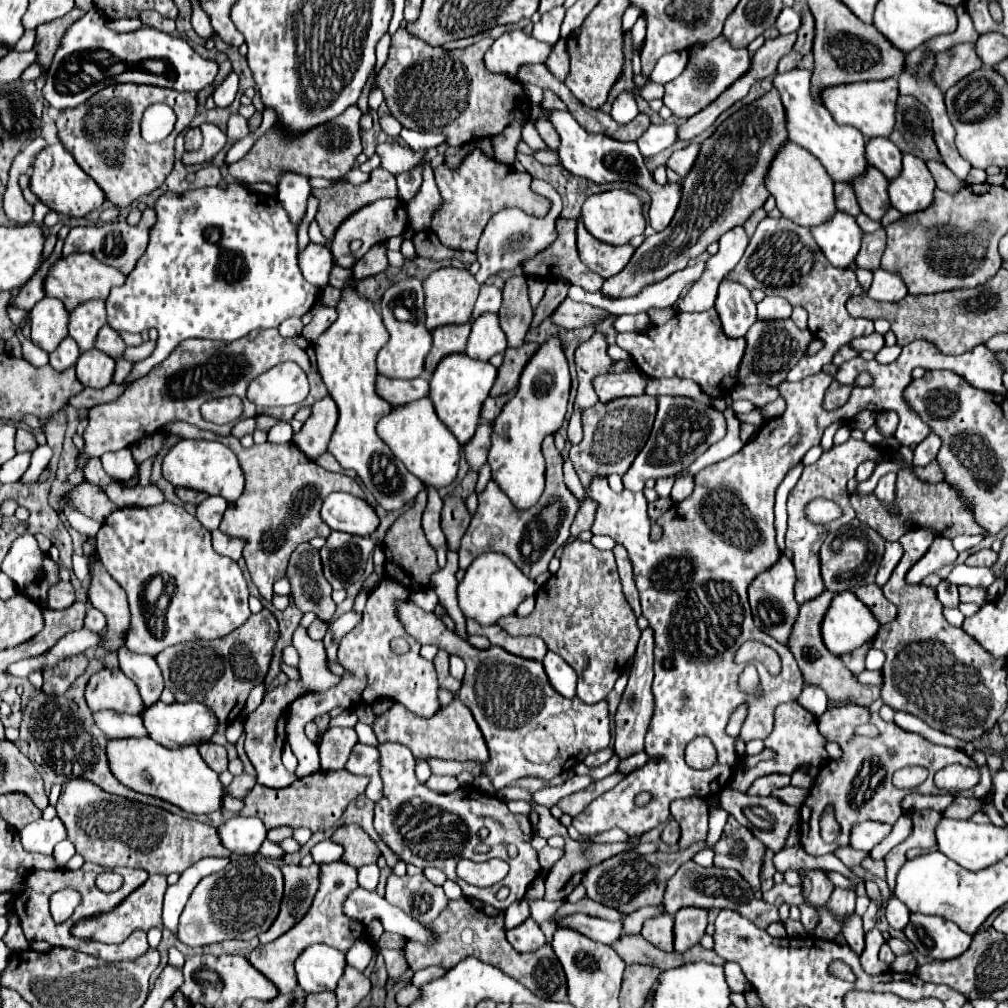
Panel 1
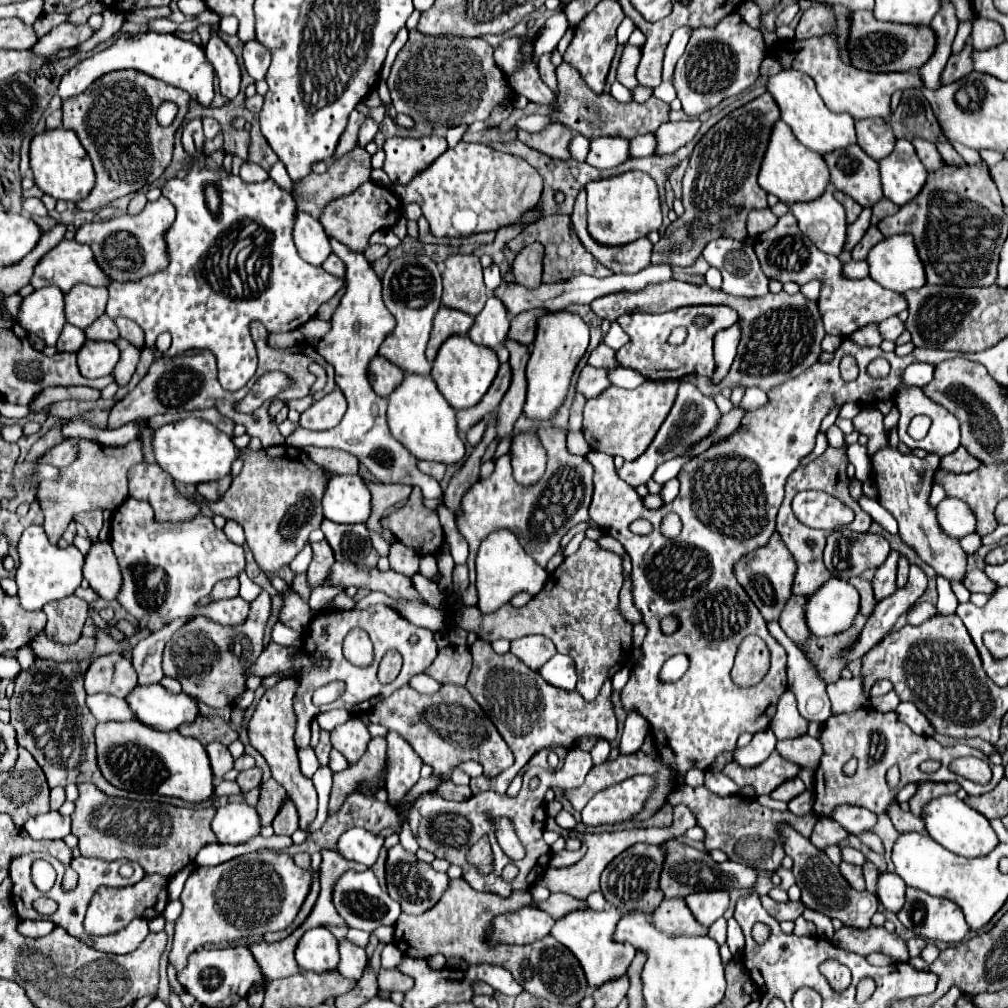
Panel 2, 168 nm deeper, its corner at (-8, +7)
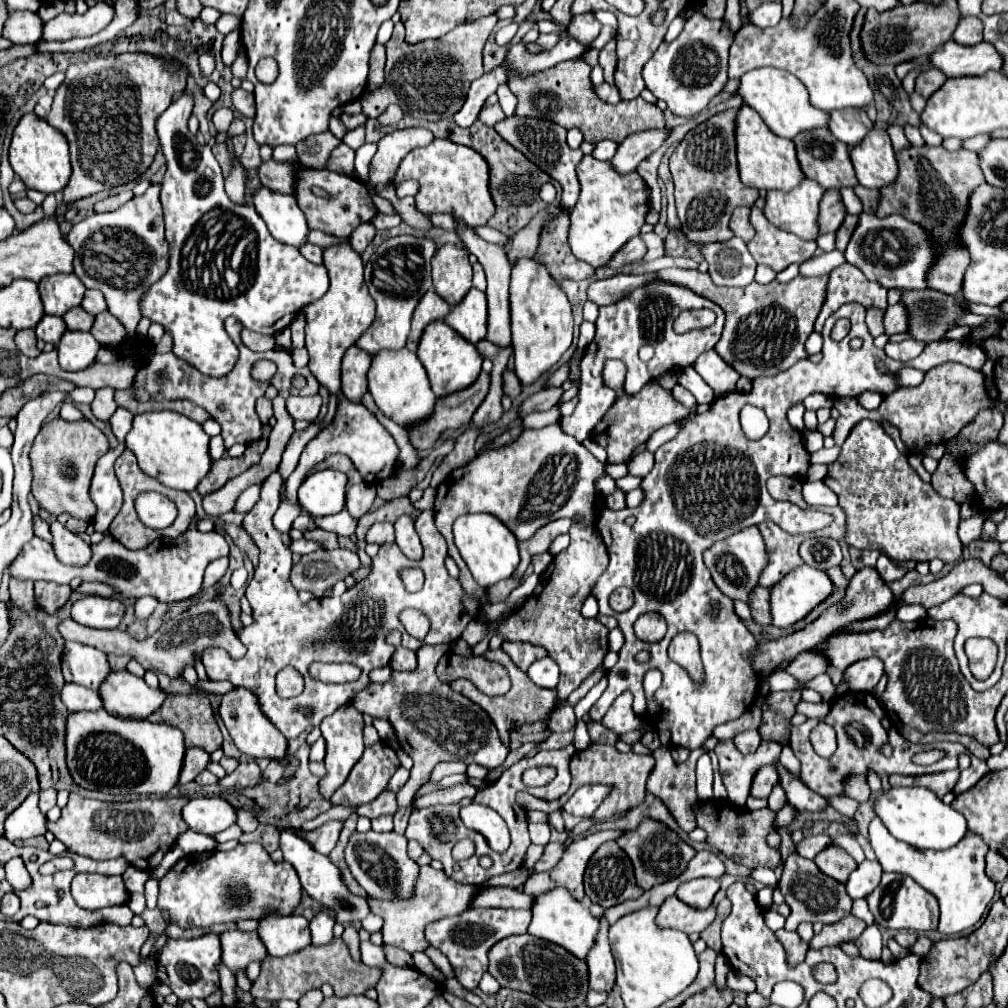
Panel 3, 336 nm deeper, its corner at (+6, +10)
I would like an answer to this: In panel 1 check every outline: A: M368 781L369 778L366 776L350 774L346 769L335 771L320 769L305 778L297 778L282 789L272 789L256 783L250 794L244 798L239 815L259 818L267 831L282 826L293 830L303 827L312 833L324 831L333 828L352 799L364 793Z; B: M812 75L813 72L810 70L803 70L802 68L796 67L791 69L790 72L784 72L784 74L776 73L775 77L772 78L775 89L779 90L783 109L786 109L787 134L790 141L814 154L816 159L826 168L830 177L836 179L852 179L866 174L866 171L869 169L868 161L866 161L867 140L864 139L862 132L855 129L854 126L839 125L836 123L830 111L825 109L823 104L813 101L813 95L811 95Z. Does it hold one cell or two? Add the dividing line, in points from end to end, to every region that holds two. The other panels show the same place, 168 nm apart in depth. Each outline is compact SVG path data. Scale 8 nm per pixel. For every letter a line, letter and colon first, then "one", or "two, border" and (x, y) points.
A: one
B: one

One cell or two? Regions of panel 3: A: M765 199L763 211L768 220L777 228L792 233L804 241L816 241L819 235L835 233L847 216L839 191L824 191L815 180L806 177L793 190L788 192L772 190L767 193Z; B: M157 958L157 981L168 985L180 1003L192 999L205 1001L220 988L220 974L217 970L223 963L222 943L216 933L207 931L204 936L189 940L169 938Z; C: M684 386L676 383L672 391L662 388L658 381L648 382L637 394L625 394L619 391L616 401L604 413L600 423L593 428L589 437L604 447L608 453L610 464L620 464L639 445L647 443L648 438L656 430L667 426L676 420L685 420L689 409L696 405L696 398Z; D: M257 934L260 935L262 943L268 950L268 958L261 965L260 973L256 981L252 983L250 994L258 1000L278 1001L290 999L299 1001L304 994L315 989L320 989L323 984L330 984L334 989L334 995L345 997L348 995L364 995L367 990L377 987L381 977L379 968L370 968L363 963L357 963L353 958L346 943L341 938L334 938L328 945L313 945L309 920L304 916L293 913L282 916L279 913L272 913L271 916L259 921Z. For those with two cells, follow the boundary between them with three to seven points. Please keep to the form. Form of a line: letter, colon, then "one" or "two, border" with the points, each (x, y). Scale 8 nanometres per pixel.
A: two, border (825, 191), (818, 204), (820, 234)
B: one
C: two, border (671, 391), (671, 394), (678, 401), (689, 408)
D: two, border (312, 945), (310, 944), (303, 950), (281, 957), (268, 955)

